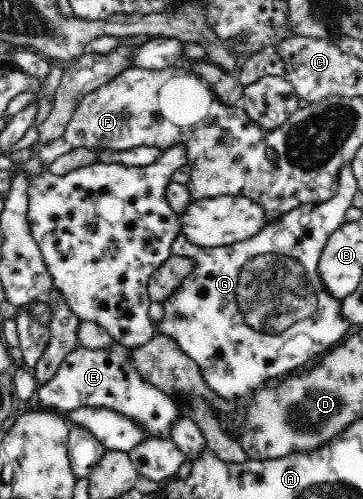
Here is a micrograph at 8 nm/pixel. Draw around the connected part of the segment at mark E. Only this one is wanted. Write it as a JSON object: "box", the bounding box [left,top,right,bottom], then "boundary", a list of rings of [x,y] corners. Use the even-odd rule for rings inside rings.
{"box":[38,342,181,439],"boundary":[[[119,342],[108,348],[78,346],[64,356],[56,374],[38,390],[45,408],[67,414],[82,407],[110,407],[135,420],[148,434],[159,439],[170,437],[170,424],[181,412],[176,400],[146,382],[131,361],[133,347]]]}

